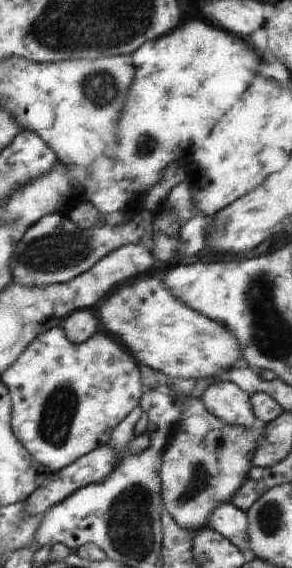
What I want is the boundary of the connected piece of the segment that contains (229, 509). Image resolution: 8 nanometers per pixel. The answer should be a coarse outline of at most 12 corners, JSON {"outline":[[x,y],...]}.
{"outline":[[220,503],[207,528],[249,552],[245,511]]}

